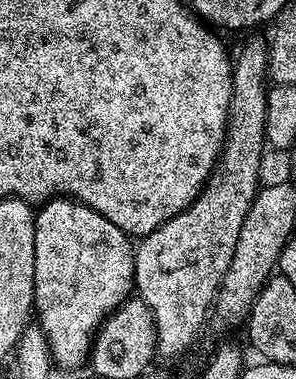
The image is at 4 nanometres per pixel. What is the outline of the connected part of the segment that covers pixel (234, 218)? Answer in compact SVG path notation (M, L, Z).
M262 38L255 39L233 59L231 104L227 114L227 135L223 151L200 195L177 217L162 223L153 233L142 236L135 247L135 286L138 298L149 305L157 329L158 358L175 359L195 343L195 338L212 314L215 296L223 284L241 225L261 186L259 162L265 148L265 121L269 102L267 49Z

